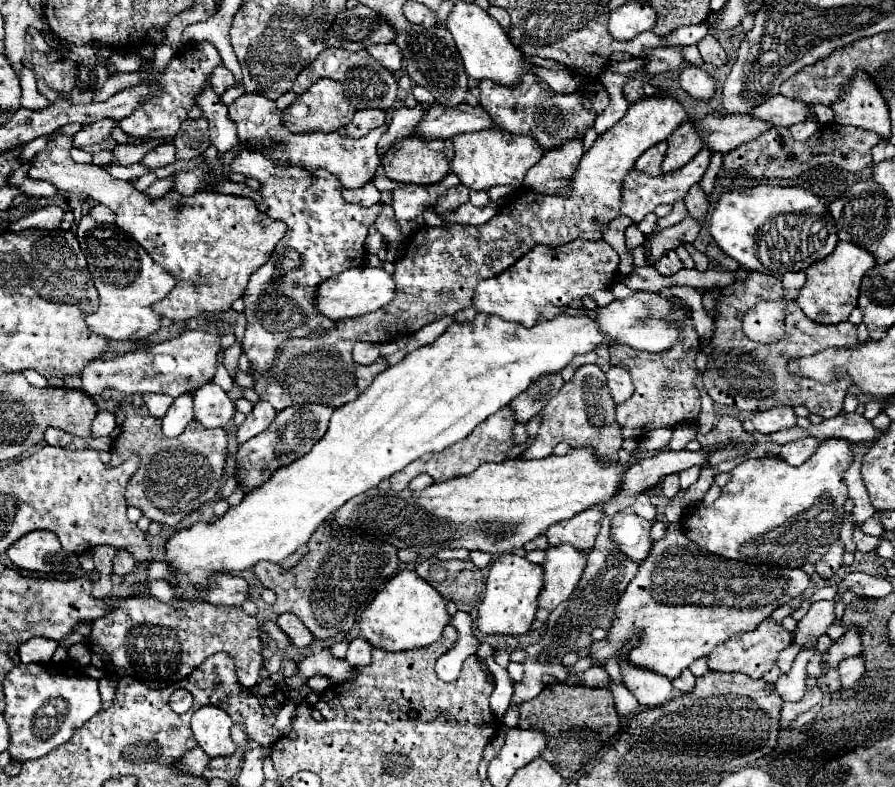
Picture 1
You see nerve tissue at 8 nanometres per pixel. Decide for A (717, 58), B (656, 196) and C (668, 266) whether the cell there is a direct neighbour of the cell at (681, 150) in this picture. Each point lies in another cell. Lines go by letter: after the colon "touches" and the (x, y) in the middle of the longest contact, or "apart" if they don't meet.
A: apart
B: touches (684, 164)
C: apart

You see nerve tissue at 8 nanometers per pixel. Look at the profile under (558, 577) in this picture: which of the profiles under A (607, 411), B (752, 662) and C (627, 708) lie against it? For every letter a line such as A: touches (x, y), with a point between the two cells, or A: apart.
A: apart
B: apart
C: apart

